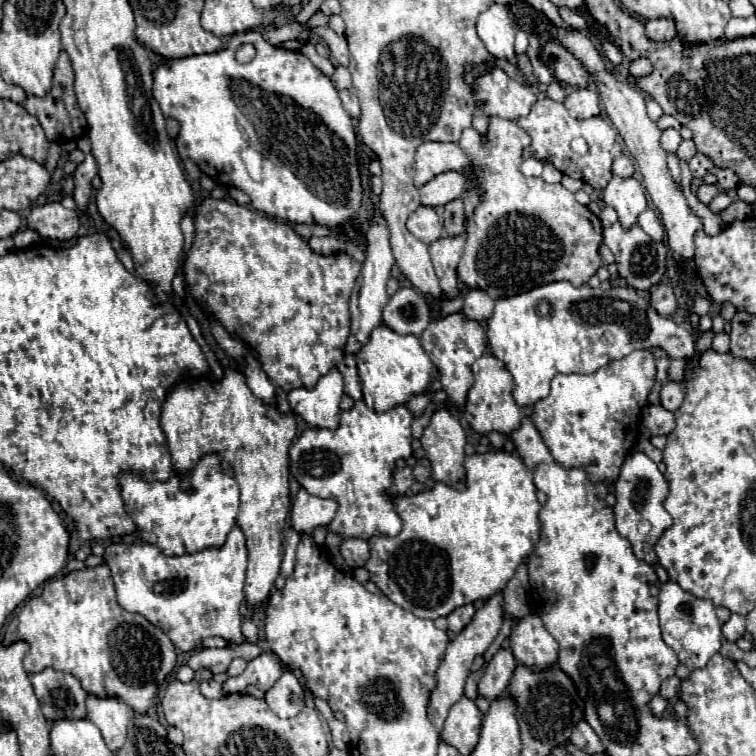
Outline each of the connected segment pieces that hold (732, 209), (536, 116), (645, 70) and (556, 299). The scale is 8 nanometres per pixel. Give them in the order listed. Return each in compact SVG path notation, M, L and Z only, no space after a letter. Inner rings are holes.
M738 200L733 202L727 209L720 214L721 219L725 223L732 223L736 220L743 220L753 216L753 210L751 206L744 201Z
M549 97L535 101L527 117L519 117L517 125L531 137L531 145L523 149L523 157L533 157L543 163L551 163L565 175L581 179L593 189L603 189L611 179L611 163L621 155L621 145L617 141L617 129L607 117L591 119L573 119L569 117L563 103L557 103Z
M637 59L637 61L631 61L631 65L629 65L629 73L633 77L649 75L651 71L653 71L653 67L651 67L651 61L649 59Z
M555 281L495 301L493 315L485 323L489 349L513 375L513 397L519 405L533 405L537 399L547 397L549 383L557 373L593 373L635 349L661 347L677 359L689 359L695 353L695 339L689 335L689 329L661 317L631 287L601 291L589 285L573 287L569 281ZM591 299L605 299L605 317L597 317L599 323L595 325L583 323L587 315L579 309L579 303L589 303Z

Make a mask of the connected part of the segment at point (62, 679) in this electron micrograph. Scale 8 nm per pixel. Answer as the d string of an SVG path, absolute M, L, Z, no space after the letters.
M43 669L41 673L29 675L35 695L41 703L41 711L49 721L57 721L59 717L85 719L85 699L87 693L81 683L69 675L55 669Z

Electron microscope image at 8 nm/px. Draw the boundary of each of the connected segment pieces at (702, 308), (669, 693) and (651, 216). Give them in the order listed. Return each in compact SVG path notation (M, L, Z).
M697 297L695 299L695 303L693 303L693 307L687 311L687 315L699 315L699 317L703 317L703 315L707 315L707 311L709 311L709 299L707 297Z
M669 677L663 685L661 685L661 697L665 697L665 699L673 699L675 695L677 695L677 691L679 691L679 685L681 685L681 679L679 677Z
M647 208L647 211L643 211L639 215L639 223L637 223L653 241L663 241L665 236L665 230L659 215L650 208Z

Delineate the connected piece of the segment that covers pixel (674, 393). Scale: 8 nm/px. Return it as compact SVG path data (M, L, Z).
M669 381L661 389L661 405L669 411L677 411L685 399L685 381Z

